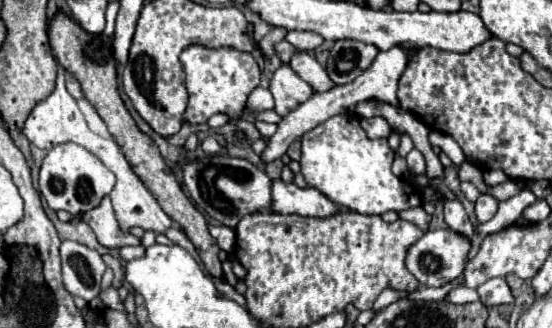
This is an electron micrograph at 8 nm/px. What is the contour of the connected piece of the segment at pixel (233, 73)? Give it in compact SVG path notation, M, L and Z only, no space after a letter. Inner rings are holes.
M194 44L180 54L180 62L186 72L186 90L190 94L188 108L184 112L184 122L192 126L204 124L214 114L228 114L230 124L242 120L246 98L260 84L260 68L252 54L234 48L210 50Z

